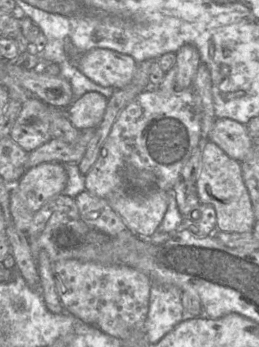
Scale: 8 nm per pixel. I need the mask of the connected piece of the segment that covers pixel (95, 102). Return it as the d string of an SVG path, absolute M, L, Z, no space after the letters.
M97 92L85 93L67 107L67 118L78 130L94 129L104 117L108 99Z

